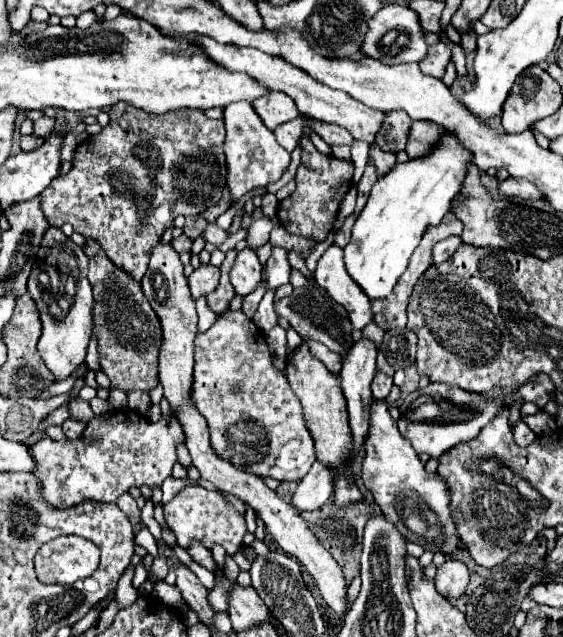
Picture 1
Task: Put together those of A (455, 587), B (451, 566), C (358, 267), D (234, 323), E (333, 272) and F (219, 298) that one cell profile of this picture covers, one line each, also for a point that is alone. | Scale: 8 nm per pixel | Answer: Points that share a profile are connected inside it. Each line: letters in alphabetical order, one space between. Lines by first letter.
A B
C
D
E
F

